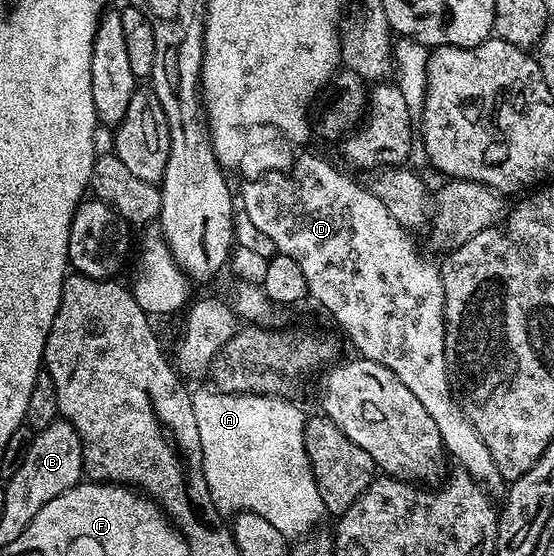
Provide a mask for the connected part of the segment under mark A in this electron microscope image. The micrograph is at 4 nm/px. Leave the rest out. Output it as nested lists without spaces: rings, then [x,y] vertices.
[[[210,389],[211,391],[195,391],[191,396],[193,401],[193,417],[197,417],[197,433],[201,433],[201,453],[203,454],[203,472],[205,473],[205,481],[209,485],[209,493],[213,497],[215,506],[220,512],[238,513],[241,511],[252,511],[261,517],[265,517],[265,521],[269,521],[269,525],[273,525],[278,529],[284,537],[302,537],[312,534],[316,530],[315,527],[322,519],[325,519],[327,510],[321,501],[321,493],[317,489],[317,481],[313,477],[313,469],[309,457],[305,453],[305,425],[308,416],[303,415],[303,411],[297,404],[291,403],[290,398],[280,397],[278,395],[234,395],[228,391],[218,389]]]

